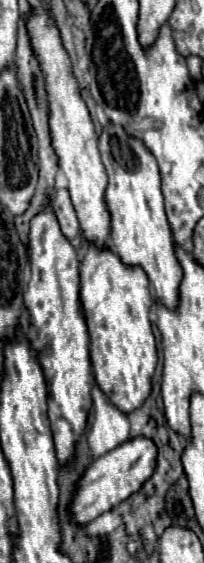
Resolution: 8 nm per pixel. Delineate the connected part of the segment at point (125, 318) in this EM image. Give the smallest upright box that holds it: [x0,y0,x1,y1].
[80,244,156,414]

